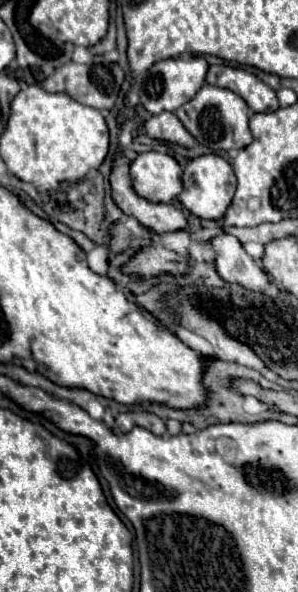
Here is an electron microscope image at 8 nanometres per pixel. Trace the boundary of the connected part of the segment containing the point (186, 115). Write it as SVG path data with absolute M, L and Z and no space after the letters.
M205 84L201 92L197 92L197 96L189 100L189 104L183 104L175 114L189 130L189 134L211 152L241 150L253 142L253 136L249 132L249 116L251 116L249 106L239 94L231 90Z

